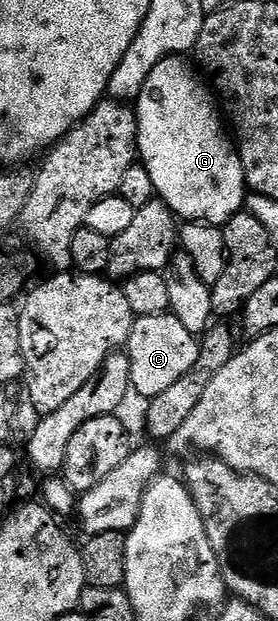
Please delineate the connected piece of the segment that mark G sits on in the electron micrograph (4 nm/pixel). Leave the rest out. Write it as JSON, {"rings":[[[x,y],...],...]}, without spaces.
{"rings":[[[175,54],[166,60],[161,60],[156,70],[148,74],[148,82],[144,82],[136,101],[138,113],[136,152],[141,157],[140,162],[148,170],[148,174],[152,174],[152,186],[157,199],[163,200],[175,217],[186,222],[221,226],[227,224],[237,212],[243,211],[248,189],[242,163],[238,157],[238,149],[224,123],[223,113],[211,89],[203,83],[192,64],[191,68],[186,58]]]}

